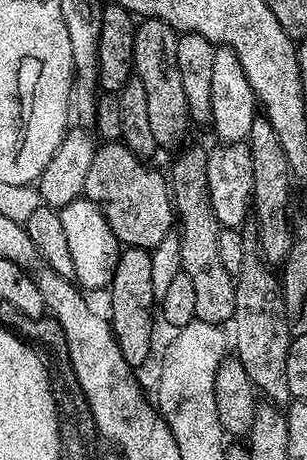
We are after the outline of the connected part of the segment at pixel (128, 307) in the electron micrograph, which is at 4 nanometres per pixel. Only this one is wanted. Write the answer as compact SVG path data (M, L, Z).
M125 247L118 258L118 266L114 270L114 278L110 285L112 292L112 312L110 323L112 333L118 342L118 350L122 350L122 358L133 370L148 360L152 352L152 312L154 316L154 285L150 275L151 251L147 248Z

